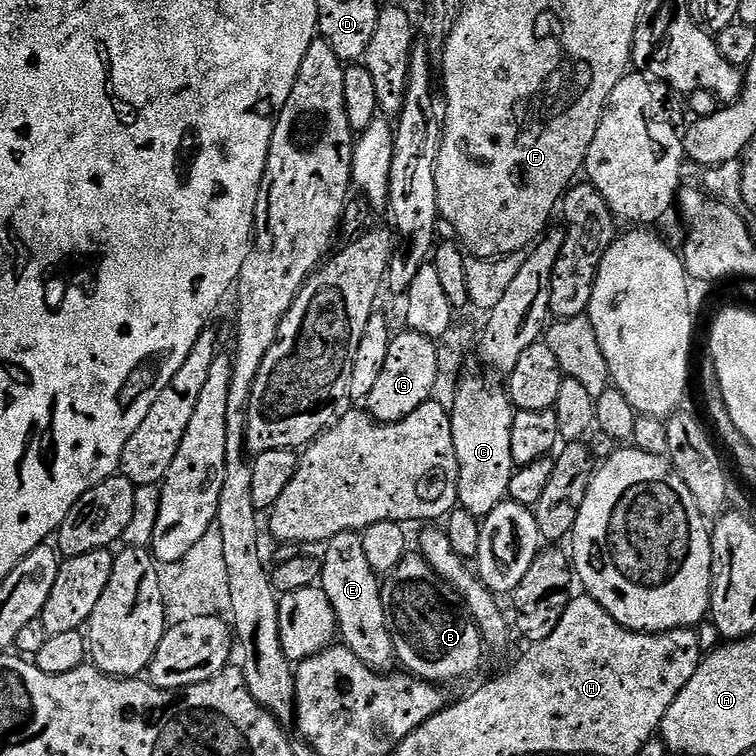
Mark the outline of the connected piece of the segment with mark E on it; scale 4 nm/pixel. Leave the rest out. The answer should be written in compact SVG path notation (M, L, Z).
M343 532L333 540L323 545L322 563L320 566L319 587L324 589L326 598L330 598L330 606L336 615L336 626L339 639L343 647L349 648L363 664L370 666L381 674L387 673L388 668L397 659L398 653L394 650L390 630L386 622L386 610L382 606L382 580L377 573L370 570L370 564L366 562L366 554L362 551L362 542L359 535L354 532Z

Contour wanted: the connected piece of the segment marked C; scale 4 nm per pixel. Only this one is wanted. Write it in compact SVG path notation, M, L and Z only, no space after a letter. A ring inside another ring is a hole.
M465 375L459 383L459 391L463 395L459 394L454 399L454 408L450 413L454 450L460 471L456 498L459 507L465 508L471 516L477 518L488 516L494 506L505 500L514 471L510 454L514 407L509 400L509 393L503 387L500 388L484 376Z

